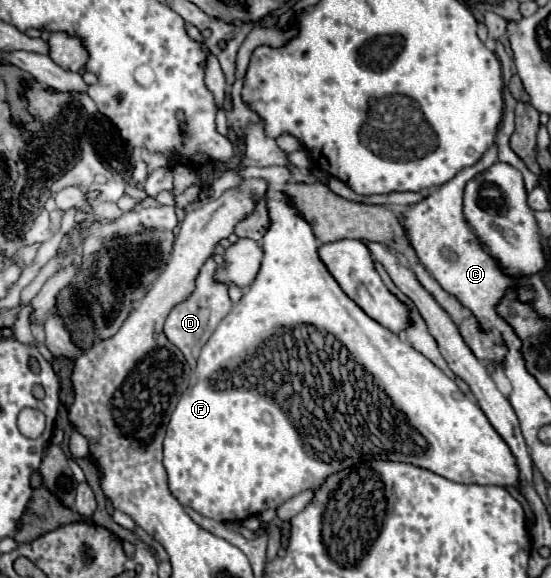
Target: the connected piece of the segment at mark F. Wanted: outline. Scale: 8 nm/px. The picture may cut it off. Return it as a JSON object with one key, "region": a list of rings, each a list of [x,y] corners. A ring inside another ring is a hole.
{"region":[[[267,188],[265,192],[267,210],[269,210],[269,228],[261,240],[263,246],[263,262],[257,274],[257,280],[245,290],[243,298],[233,306],[233,310],[219,322],[213,336],[201,350],[197,360],[197,368],[189,380],[187,390],[181,394],[179,404],[171,416],[165,444],[163,444],[163,466],[167,470],[167,484],[171,494],[181,502],[181,506],[193,508],[201,516],[207,516],[217,522],[235,520],[241,522],[249,516],[257,516],[267,508],[279,508],[289,498],[297,496],[303,490],[319,486],[321,480],[339,472],[341,468],[351,468],[353,464],[363,462],[369,452],[371,460],[395,460],[407,462],[421,468],[427,468],[447,480],[461,484],[481,484],[481,486],[519,486],[519,466],[517,460],[507,446],[507,442],[497,434],[491,426],[479,404],[459,390],[455,380],[447,378],[429,358],[417,352],[409,342],[369,318],[335,282],[335,278],[327,272],[325,264],[321,264],[317,256],[319,242],[313,234],[309,222],[297,212],[291,198],[275,188]]]}

